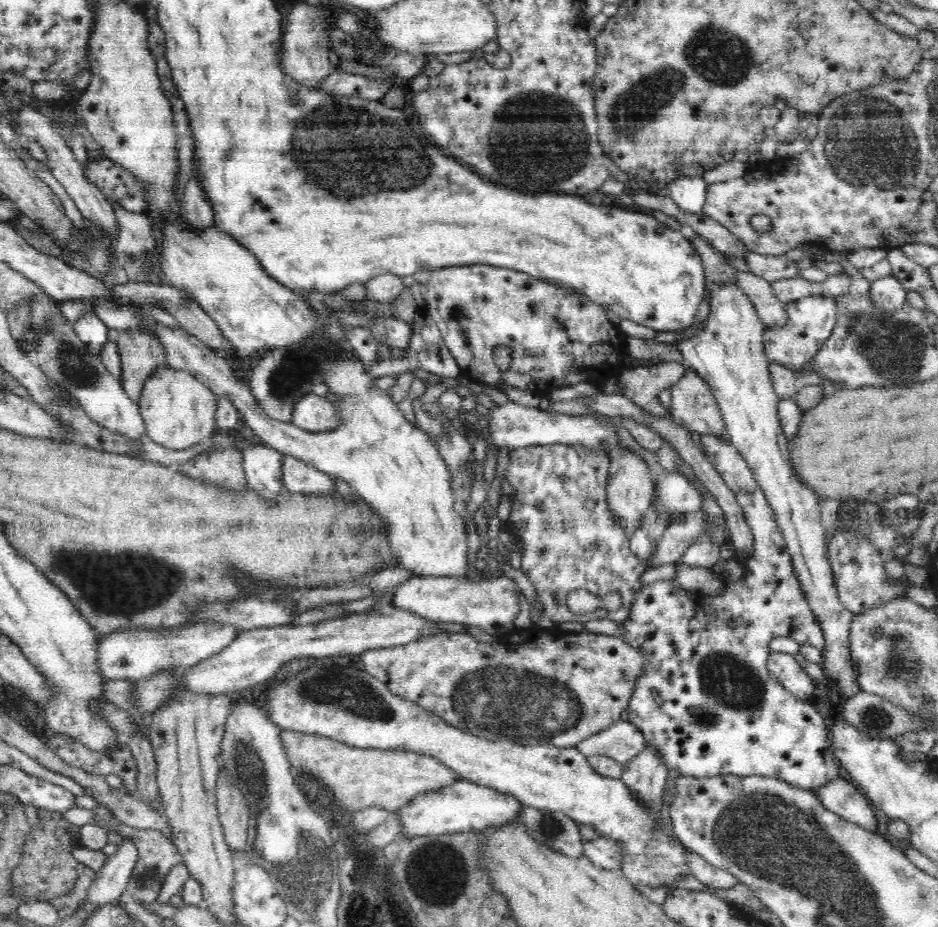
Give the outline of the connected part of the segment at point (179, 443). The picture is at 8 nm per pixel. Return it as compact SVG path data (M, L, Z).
M166 362L146 380L139 412L145 422L148 437L166 448L184 450L216 433L216 406L217 396L202 381L189 372L170 368Z

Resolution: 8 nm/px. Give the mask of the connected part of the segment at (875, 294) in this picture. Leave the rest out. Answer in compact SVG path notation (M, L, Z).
M889 275L871 282L869 299L876 308L891 312L904 306L906 293L901 280Z

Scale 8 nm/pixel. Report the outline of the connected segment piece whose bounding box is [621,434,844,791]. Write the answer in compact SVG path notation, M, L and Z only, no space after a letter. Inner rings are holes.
M702 434L702 447L706 451L708 460L714 465L714 469L720 474L720 477L726 482L726 485L732 492L736 493L738 504L742 508L742 513L746 517L746 522L753 534L753 551L749 557L743 558L745 560L746 573L744 576L736 581L728 581L725 584L724 591L720 594L706 595L702 600L696 600L700 596L699 593L692 593L679 586L676 580L661 580L653 582L652 584L645 584L634 597L632 601L632 608L630 608L630 616L628 621L622 622L622 639L630 646L644 652L645 663L644 672L636 678L636 688L632 691L631 699L628 706L628 720L640 729L644 735L648 747L656 749L658 755L662 755L662 761L666 763L668 770L676 768L682 775L692 775L697 779L704 777L711 777L721 774L740 775L740 776L764 776L770 778L780 778L788 784L800 787L801 789L808 789L809 791L818 790L822 786L826 786L828 782L836 780L838 776L843 776L842 768L835 760L830 744L830 731L827 730L824 722L824 715L813 700L803 701L796 695L786 690L780 682L770 675L768 671L768 658L770 658L769 644L773 638L776 637L790 637L794 639L798 645L811 645L816 647L821 652L824 652L824 633L820 623L816 621L814 613L810 611L808 601L804 598L802 589L799 585L799 580L795 575L793 569L792 559L790 553L787 552L784 535L780 527L776 524L772 507L768 504L763 490L755 481L752 471L748 466L745 458L734 448L731 440L724 442L721 438L713 434Z

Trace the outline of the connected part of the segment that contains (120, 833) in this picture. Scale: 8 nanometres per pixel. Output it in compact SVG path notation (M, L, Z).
M124 823L110 825L110 827L116 838L130 838L138 845L139 857L132 869L130 880L128 880L126 893L130 893L136 900L141 900L141 902L151 903L156 901L162 891L166 874L170 872L174 865L182 863L182 853L178 851L173 841L166 838L159 830L140 830Z

